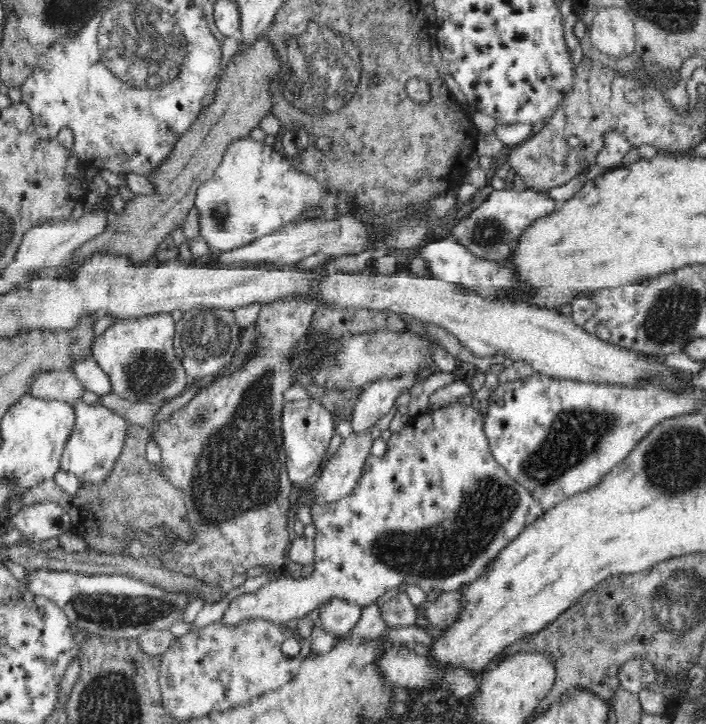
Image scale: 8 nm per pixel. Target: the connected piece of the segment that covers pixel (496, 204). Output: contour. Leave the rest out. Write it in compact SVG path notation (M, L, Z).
M514 188L493 190L488 198L470 215L463 218L452 228L455 240L466 245L474 255L491 261L516 260L516 250L522 242L522 232L534 222L548 218L556 212L558 203L548 194L532 189Z

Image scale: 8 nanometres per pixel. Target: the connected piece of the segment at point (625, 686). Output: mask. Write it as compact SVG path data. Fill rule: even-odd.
M632 657L624 661L617 672L620 689L632 693L639 693L658 678L660 675L655 665L649 660L644 660L644 657Z

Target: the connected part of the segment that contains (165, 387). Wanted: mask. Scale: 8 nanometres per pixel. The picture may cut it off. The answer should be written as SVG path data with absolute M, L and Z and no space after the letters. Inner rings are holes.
M170 313L126 317L116 320L96 338L92 356L111 376L112 392L128 398L130 402L157 402L180 396L190 379L177 360L174 350L176 324Z

